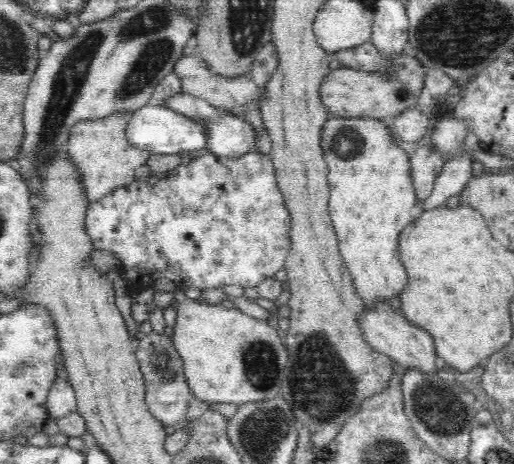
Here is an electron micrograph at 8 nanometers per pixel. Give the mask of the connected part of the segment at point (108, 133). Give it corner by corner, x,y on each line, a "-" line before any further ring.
116,112
102,119
80,120
74,124
74,127
71,127
66,151
80,168
81,175
84,176
89,204
96,203
95,201
117,187
132,183
136,169
142,167
152,155
129,143
125,131
132,117
132,112

